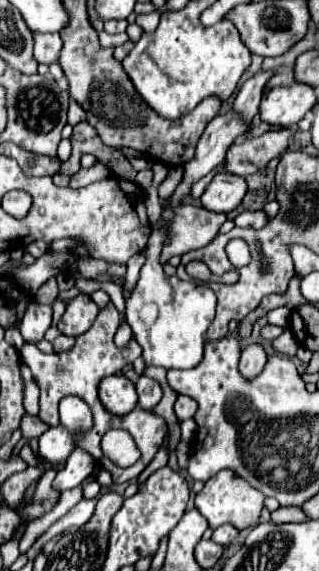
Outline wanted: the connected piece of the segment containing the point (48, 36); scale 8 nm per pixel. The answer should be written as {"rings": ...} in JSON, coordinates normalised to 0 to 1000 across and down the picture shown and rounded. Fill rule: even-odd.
{"rings":[[[110,58],[110,103],[116,110],[179,110],[191,89],[191,65],[179,58]]]}

